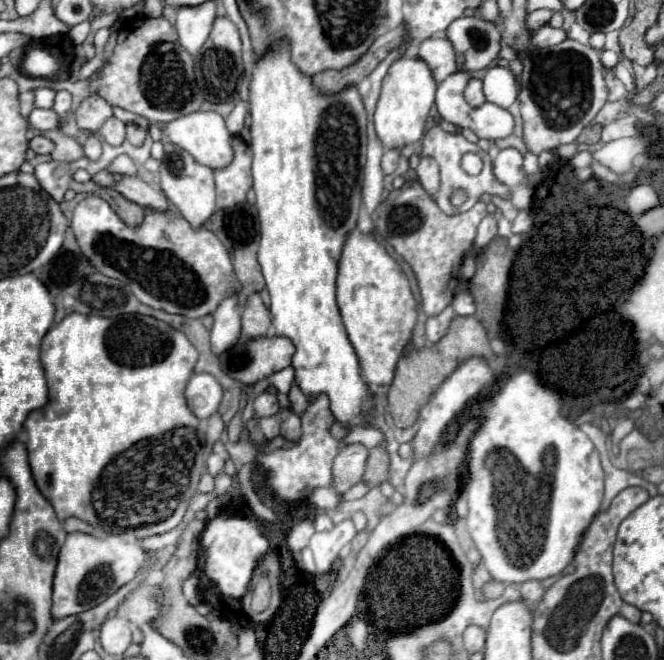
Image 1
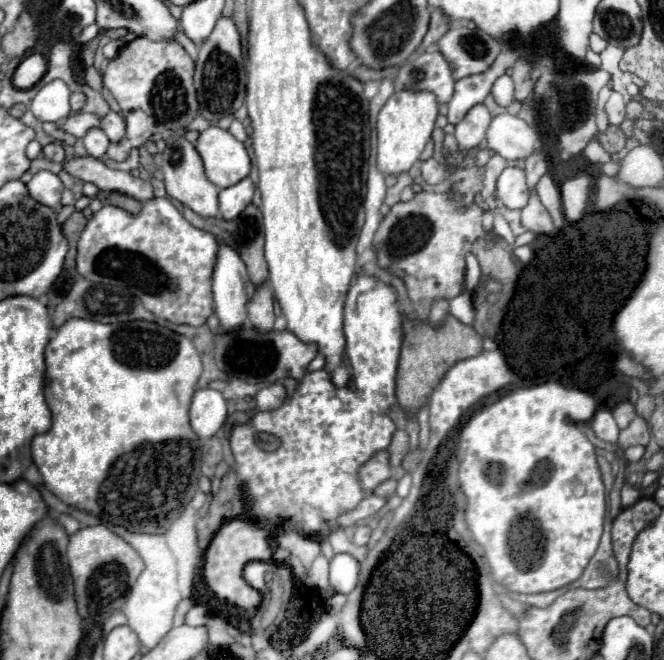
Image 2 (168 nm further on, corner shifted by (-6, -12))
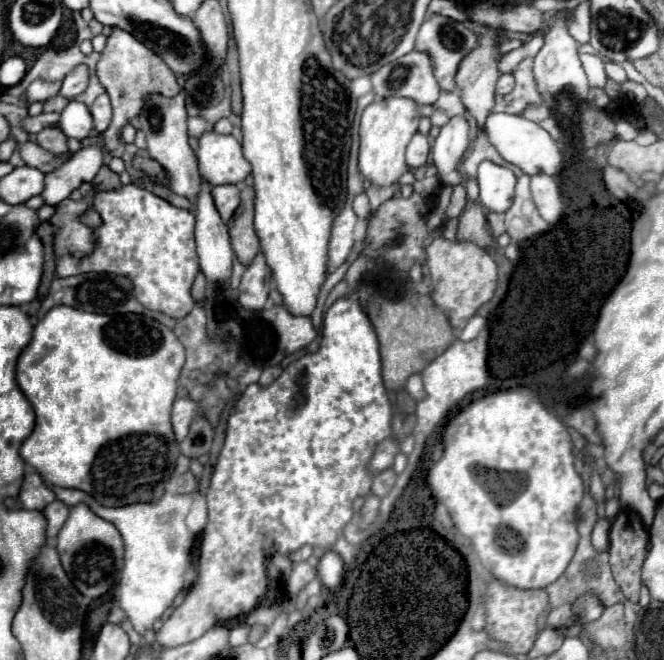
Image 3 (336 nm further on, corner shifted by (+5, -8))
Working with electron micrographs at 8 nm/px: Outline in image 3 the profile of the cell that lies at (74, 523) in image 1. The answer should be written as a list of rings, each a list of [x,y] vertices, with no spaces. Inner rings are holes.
[[[55,500],[43,508],[43,516],[47,520],[47,538],[53,540],[57,536],[57,532],[61,530],[61,524],[65,524],[65,520],[69,516],[69,508],[63,502]]]

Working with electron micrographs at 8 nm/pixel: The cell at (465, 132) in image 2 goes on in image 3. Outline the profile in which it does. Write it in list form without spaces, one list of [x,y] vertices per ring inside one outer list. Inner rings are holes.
[[[453,116],[439,132],[433,144],[433,162],[437,166],[437,176],[443,186],[461,184],[461,174],[457,172],[459,158],[469,144],[469,122],[465,116]]]

